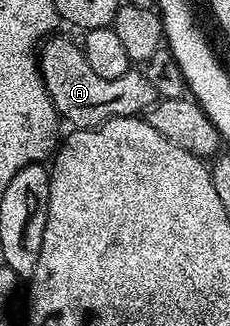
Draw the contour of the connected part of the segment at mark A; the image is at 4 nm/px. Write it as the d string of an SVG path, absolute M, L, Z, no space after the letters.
M56 34L48 38L37 52L39 72L60 120L67 119L75 129L96 127L117 117L143 117L159 102L157 89L149 81L146 70L132 69L121 77L97 77L78 42Z

